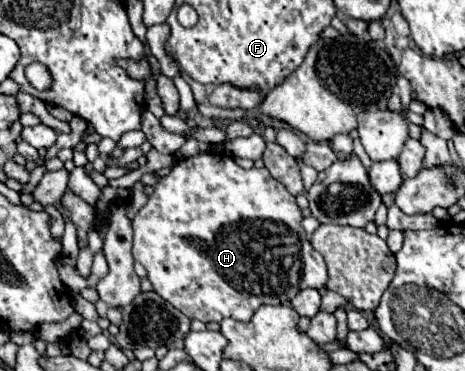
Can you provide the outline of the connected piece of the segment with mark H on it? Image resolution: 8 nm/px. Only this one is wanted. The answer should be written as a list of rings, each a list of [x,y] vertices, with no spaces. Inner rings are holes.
[[[222,152],[178,160],[170,174],[156,182],[152,196],[138,210],[132,228],[134,260],[146,268],[154,292],[188,318],[202,320],[204,324],[220,322],[222,318],[250,322],[260,306],[286,306],[300,290],[322,290],[328,280],[324,258],[312,248],[302,230],[302,214],[296,198],[266,168],[244,170],[232,156]]]

